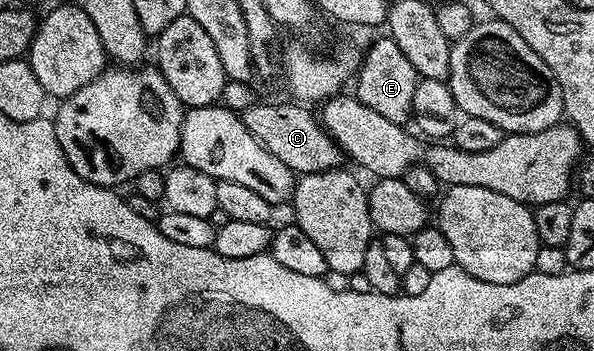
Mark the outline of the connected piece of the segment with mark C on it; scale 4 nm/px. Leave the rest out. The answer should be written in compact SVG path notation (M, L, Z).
M296 101L287 102L252 103L250 109L242 113L246 129L250 129L257 141L270 149L270 153L274 153L274 157L278 157L278 161L282 161L282 165L289 167L297 176L337 170L341 166L340 159L342 160L340 146L328 136L319 118L313 112L312 115L308 112L311 110L307 106Z

